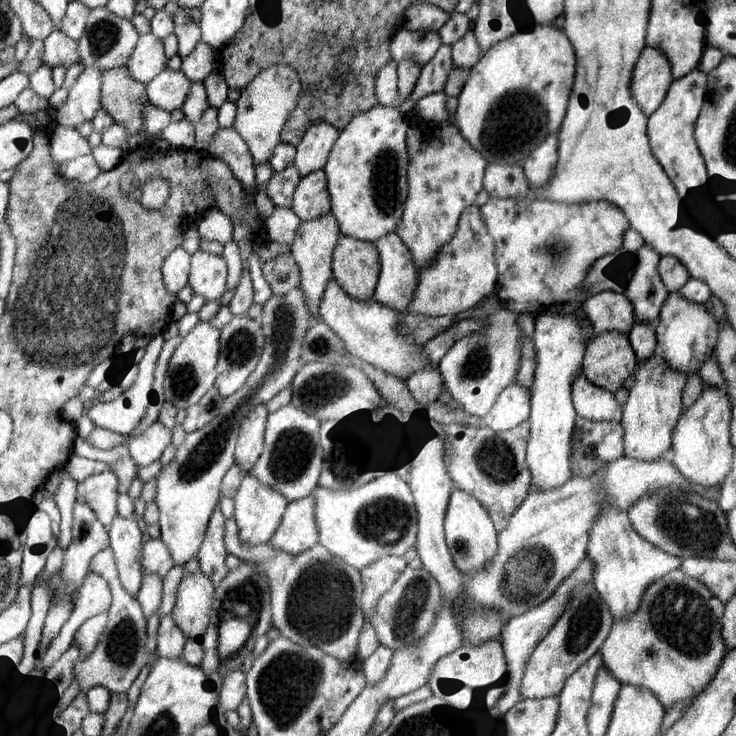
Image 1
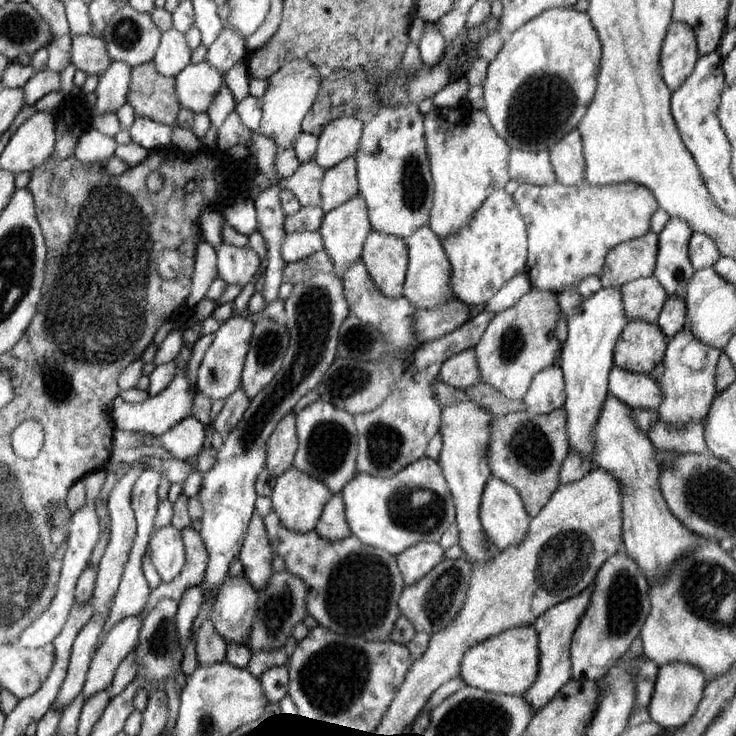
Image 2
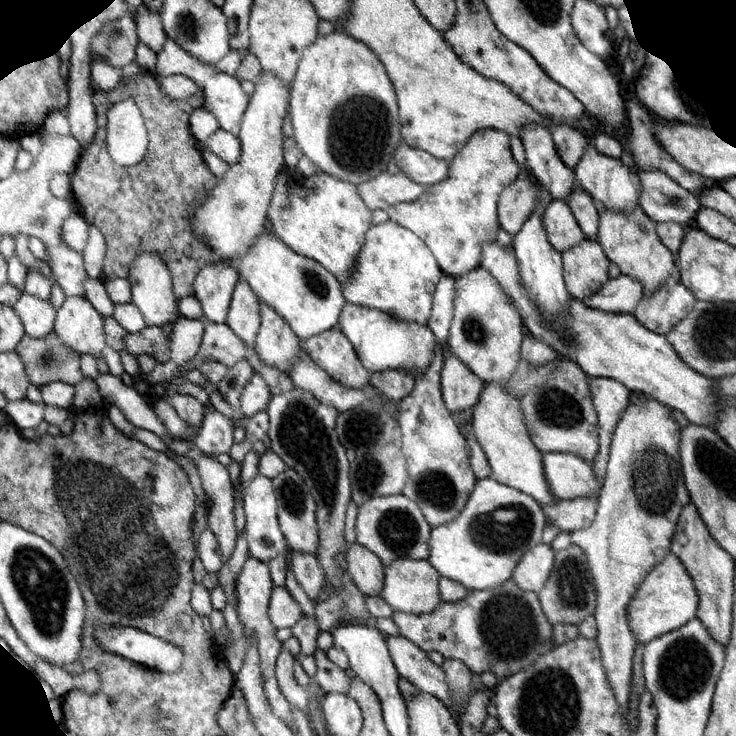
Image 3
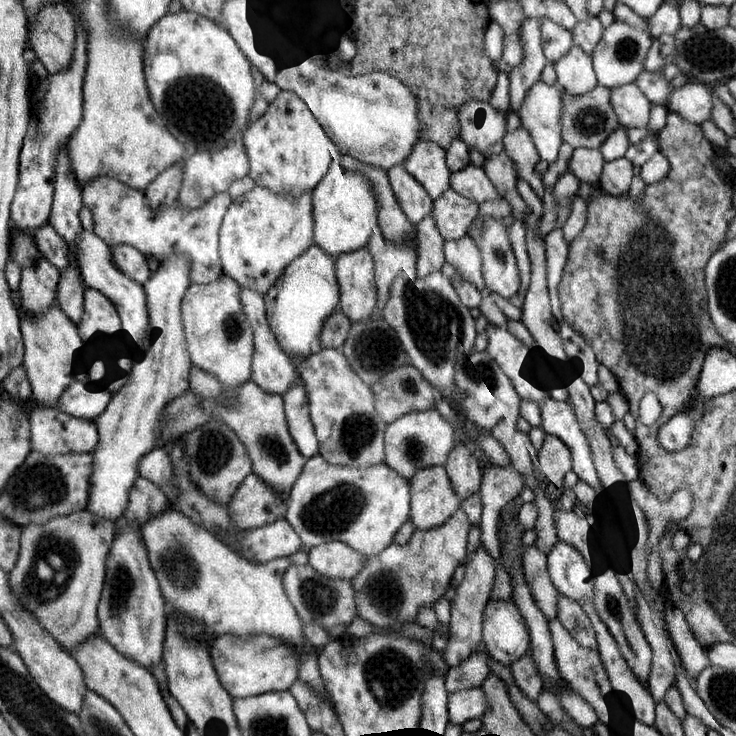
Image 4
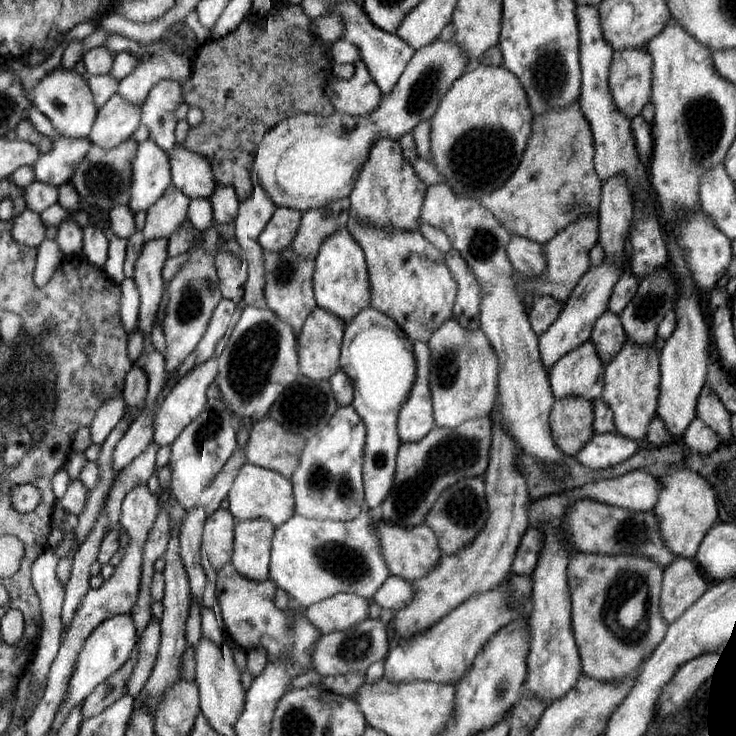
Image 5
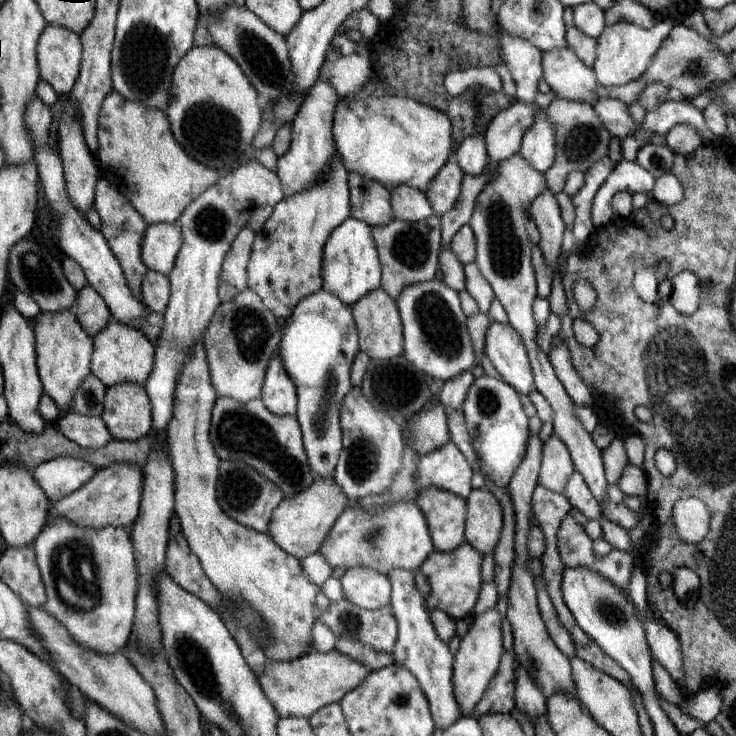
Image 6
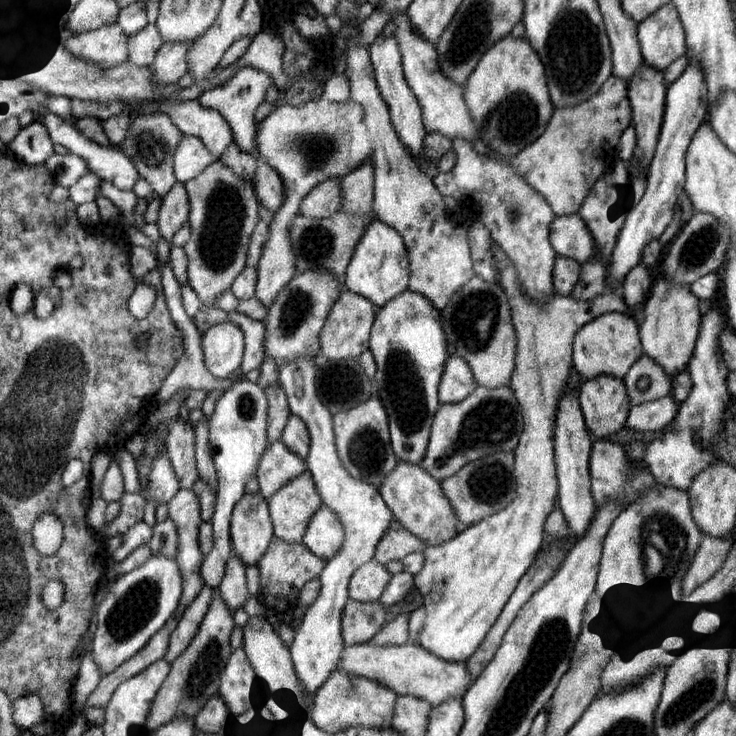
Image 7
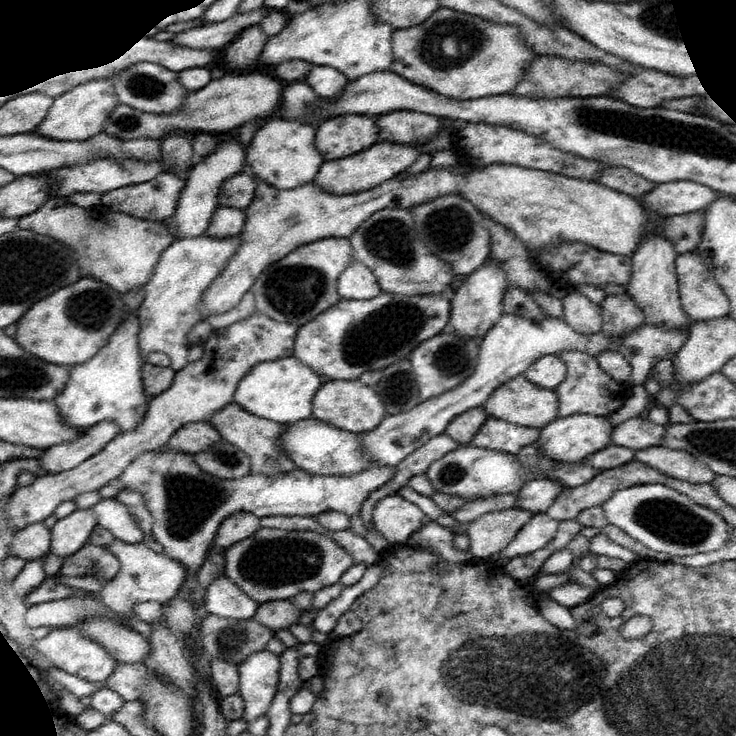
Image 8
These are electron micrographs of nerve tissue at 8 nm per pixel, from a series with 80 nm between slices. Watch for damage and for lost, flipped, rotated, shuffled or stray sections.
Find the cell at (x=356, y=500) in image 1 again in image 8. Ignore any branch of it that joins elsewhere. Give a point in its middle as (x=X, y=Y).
(x=549, y=370)

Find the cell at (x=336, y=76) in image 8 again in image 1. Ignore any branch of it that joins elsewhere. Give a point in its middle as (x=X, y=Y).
(x=593, y=403)

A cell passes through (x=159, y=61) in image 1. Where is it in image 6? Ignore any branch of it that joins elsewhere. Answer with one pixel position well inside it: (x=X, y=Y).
(x=565, y=74)

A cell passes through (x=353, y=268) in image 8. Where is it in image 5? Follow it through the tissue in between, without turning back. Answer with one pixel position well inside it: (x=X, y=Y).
(x=416, y=420)

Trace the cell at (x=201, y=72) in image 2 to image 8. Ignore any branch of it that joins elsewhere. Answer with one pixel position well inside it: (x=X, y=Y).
(x=223, y=596)

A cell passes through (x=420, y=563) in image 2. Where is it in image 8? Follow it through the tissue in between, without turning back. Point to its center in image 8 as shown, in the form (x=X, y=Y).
(x=579, y=310)

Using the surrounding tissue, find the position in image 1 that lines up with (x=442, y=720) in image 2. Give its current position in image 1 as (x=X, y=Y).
(x=400, y=730)

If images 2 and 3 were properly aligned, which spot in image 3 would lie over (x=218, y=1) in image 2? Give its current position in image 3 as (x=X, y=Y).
(x=37, y=250)

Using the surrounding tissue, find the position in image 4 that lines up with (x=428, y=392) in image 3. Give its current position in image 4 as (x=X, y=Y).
(x=306, y=359)

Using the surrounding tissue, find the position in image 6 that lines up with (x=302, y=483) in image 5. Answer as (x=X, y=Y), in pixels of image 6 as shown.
(x=397, y=461)

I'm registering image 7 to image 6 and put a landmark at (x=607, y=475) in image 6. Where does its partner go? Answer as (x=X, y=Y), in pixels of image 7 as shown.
(x=127, y=480)

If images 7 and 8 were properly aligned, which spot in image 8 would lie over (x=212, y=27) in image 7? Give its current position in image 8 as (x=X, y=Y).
(x=99, y=626)

